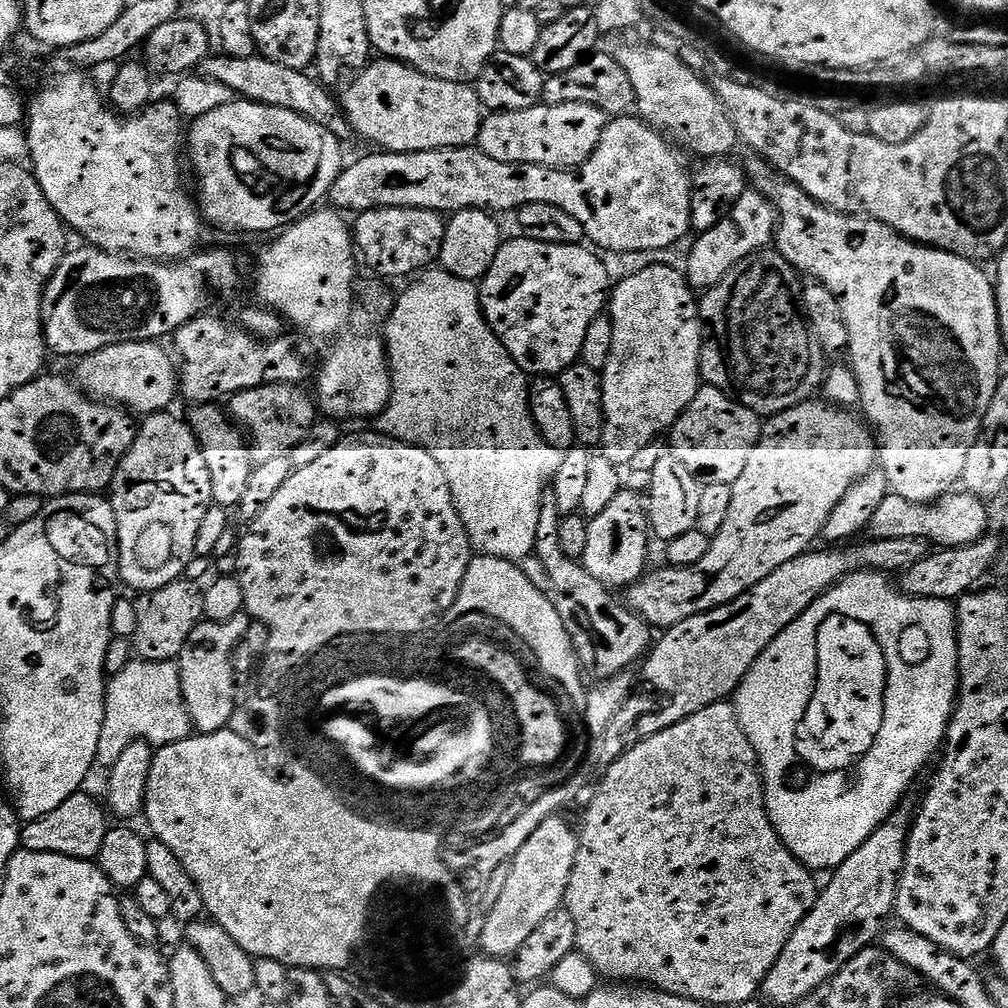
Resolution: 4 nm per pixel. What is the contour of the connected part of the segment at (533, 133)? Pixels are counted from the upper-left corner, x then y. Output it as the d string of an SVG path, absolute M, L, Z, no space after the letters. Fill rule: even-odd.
M586 102L539 103L530 109L493 112L483 117L478 147L498 162L517 166L580 168L602 142L610 117Z

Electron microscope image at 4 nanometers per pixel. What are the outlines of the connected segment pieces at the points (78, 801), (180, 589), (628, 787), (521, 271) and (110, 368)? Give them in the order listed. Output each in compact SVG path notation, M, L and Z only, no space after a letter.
M84 790L75 792L73 796L66 798L66 802L62 802L62 806L58 806L58 810L50 810L50 814L46 814L42 818L27 821L20 830L20 848L25 852L49 852L79 860L95 861L102 850L103 839L106 838L110 829L110 822L104 817L105 809L102 804L102 809L100 809L99 802L94 797L87 796L86 793L87 791Z
M188 578L170 582L162 590L145 592L136 599L136 629L130 635L130 644L135 655L142 660L176 660L186 646L186 640L200 622L205 619L203 612L204 593L201 585L191 584Z
M735 703L711 704L698 714L690 714L682 722L658 734L637 740L633 748L623 752L613 764L607 765L604 781L596 788L588 813L584 816L584 829L579 829L580 845L570 874L564 904L574 918L576 947L596 968L601 977L609 976L612 982L639 982L644 986L659 988L682 998L708 1004L736 1004L743 1006L747 1000L756 1000L764 987L766 974L778 962L786 942L798 930L806 914L816 905L818 883L811 871L796 859L790 849L780 841L780 836L768 817L764 805L764 781L756 751L746 738L738 722Z
M523 238L505 239L501 243L490 270L479 281L480 305L484 307L484 316L493 334L503 340L509 354L525 374L552 378L581 359L580 351L588 340L588 331L610 300L610 268L595 254L591 247L584 244L551 244Z
M139 340L111 344L86 354L75 361L74 383L85 396L111 402L132 414L140 412L141 417L171 409L172 399L178 396L178 364L164 346L160 342Z

